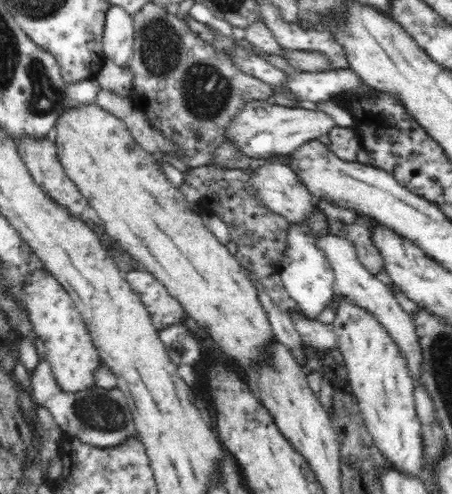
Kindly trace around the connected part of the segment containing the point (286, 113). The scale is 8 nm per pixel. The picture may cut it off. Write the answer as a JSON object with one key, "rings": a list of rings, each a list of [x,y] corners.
{"rings":[[[262,101],[246,103],[242,110],[230,121],[225,139],[232,141],[240,151],[251,158],[270,158],[273,155],[290,155],[296,148],[311,140],[316,140],[336,127],[336,122],[322,110],[309,110],[288,106],[278,106]]]}

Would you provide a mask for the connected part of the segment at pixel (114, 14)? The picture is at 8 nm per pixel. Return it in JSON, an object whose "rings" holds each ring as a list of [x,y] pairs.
{"rings":[[[110,5],[105,14],[103,51],[106,59],[126,69],[133,56],[135,39],[133,16],[118,5]]]}

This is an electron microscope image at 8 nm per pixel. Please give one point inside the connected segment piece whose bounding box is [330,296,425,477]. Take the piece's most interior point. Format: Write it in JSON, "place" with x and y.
{"place":[379,377]}

